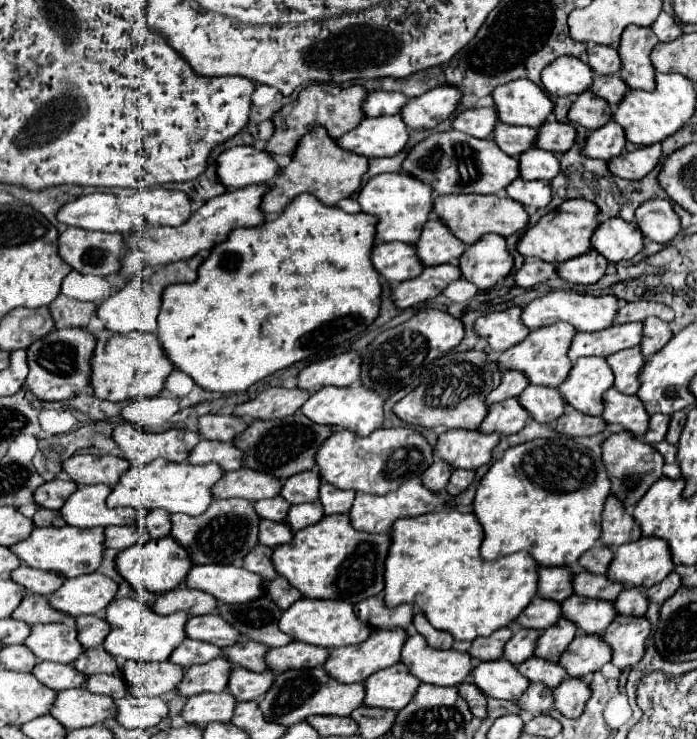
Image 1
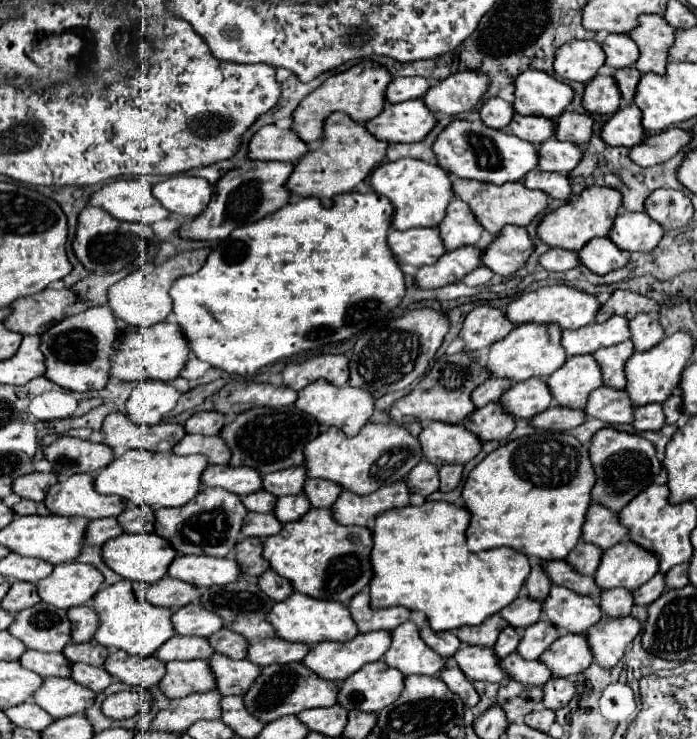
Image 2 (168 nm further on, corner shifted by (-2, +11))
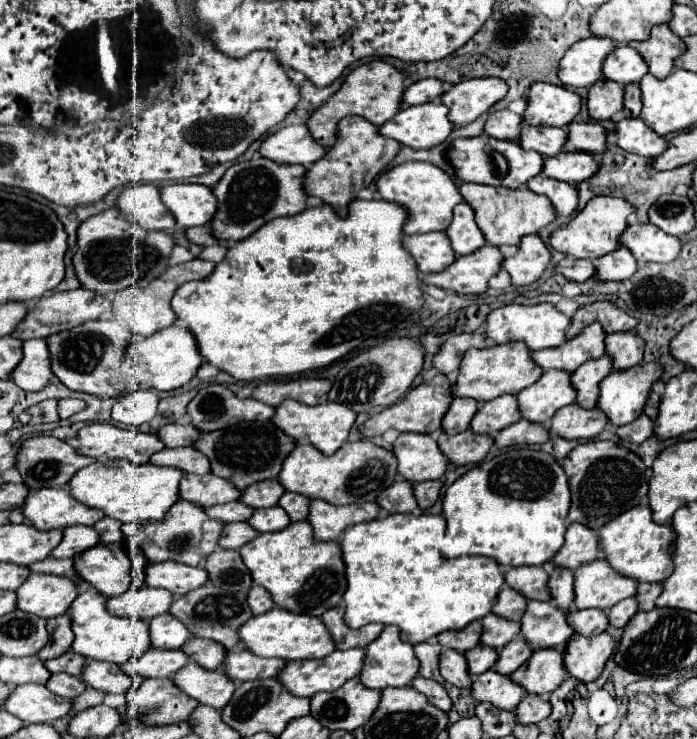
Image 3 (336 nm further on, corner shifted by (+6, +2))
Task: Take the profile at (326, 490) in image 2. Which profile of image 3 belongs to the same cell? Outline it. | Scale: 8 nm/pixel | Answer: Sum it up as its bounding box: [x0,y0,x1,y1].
[279,491,311,521]

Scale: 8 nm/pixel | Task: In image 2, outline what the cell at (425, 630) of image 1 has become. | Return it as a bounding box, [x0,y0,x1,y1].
[421,624,461,658]

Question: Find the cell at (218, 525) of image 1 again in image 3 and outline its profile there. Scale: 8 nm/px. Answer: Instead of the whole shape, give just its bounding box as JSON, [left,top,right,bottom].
[123,501,223,567]

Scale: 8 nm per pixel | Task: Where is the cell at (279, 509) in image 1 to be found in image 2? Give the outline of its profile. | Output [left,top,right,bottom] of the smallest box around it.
[241,490,275,512]

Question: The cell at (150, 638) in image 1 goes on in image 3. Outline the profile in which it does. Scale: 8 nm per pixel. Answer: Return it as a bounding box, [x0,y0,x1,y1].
[69,589,149,665]

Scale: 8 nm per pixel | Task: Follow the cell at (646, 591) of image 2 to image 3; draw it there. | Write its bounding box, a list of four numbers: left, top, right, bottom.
[609,597,639,627]

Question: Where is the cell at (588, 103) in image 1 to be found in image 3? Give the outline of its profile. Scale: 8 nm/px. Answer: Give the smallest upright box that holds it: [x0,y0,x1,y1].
[587,79,623,119]

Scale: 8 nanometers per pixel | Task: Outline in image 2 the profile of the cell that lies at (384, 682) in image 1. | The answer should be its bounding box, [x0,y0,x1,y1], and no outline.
[337,660,403,714]

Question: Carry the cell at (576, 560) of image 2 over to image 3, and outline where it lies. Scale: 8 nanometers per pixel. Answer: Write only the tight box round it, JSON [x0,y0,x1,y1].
[549,567,575,609]

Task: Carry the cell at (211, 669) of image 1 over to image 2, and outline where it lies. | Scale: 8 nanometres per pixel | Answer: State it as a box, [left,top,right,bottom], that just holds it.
[159,660,215,700]

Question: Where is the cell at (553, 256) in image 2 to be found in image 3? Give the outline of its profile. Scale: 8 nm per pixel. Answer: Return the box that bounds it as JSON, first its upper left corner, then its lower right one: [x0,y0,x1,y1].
[555,257,595,283]

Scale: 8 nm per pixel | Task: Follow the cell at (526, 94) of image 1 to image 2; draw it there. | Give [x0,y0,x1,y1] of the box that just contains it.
[515,70,575,120]

